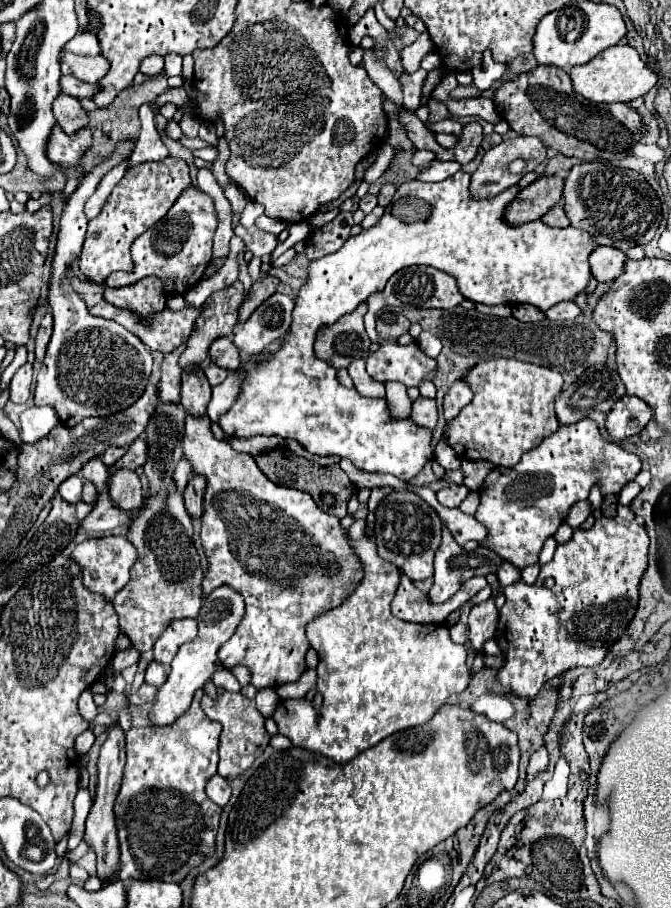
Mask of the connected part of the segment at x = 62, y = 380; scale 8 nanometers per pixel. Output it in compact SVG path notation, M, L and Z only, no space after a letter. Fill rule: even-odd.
M119 140L113 148L113 152L109 156L105 156L99 164L95 164L77 184L75 192L71 196L67 196L65 206L63 206L63 214L61 214L61 222L59 222L59 234L57 234L57 244L55 244L55 256L51 260L51 280L49 280L49 306L51 306L51 314L53 314L53 336L51 342L47 346L47 354L43 360L43 366L37 374L37 386L35 386L35 404L37 406L53 406L57 410L57 416L61 420L61 424L65 426L77 426L83 418L89 416L109 416L115 412L121 412L129 406L135 404L135 400L143 394L149 376L151 376L151 354L147 350L147 346L129 330L125 330L121 324L113 322L113 320L105 320L99 316L93 316L89 312L89 308L85 306L85 302L81 300L81 296L73 290L67 270L71 266L73 260L79 258L81 254L81 246L85 240L85 232L87 232L87 218L85 218L85 202L89 200L89 196L93 196L93 192L97 190L101 178L113 170L117 164L121 164L123 160L127 160L131 156L135 148L135 140Z

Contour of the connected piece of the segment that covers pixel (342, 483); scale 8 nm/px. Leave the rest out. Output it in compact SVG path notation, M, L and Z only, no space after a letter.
M277 448L277 450L271 450L271 452L263 452L263 454L255 456L255 462L257 462L259 470L261 470L271 482L311 494L311 498L313 498L325 512L331 512L331 514L335 514L337 518L347 516L347 502L349 502L349 496L353 494L355 486L351 484L351 480L347 478L347 474L345 474L337 464L333 464L333 466L321 466L321 464L315 464L315 462L305 460L305 458L301 458L301 456L295 456L295 454L293 454L291 450L287 450L287 448Z

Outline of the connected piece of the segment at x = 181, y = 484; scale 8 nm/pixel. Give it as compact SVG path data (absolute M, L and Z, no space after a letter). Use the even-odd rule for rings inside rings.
M183 456L183 458L177 462L177 466L175 466L173 474L171 474L173 484L175 484L175 490L177 490L179 494L183 494L183 490L185 490L185 486L187 486L187 482L189 482L189 478L191 478L193 474L195 474L195 472L193 472L193 468L191 468L189 460L185 460L185 456Z

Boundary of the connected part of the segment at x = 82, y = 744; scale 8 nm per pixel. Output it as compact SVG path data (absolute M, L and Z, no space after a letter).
M85 730L85 732L75 740L75 748L77 748L79 754L87 754L89 748L93 746L93 742L95 742L95 734L93 734L91 730Z

